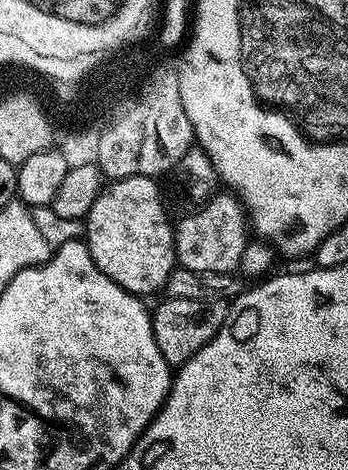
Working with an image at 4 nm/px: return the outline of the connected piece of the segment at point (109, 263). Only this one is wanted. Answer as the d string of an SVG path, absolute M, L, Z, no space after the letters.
M151 176L112 181L102 187L99 198L95 198L95 206L91 206L83 221L83 239L89 245L95 266L99 266L107 278L123 286L123 290L142 298L149 298L152 292L160 293L179 264L175 224L165 213L157 184Z

